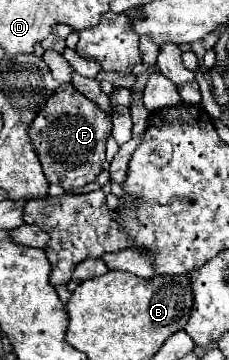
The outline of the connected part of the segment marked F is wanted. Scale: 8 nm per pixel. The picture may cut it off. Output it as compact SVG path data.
M71 83L59 85L29 125L29 137L35 153L39 155L47 181L61 185L65 191L93 183L103 171L105 143L111 135L111 127L113 123L107 111L81 95Z

